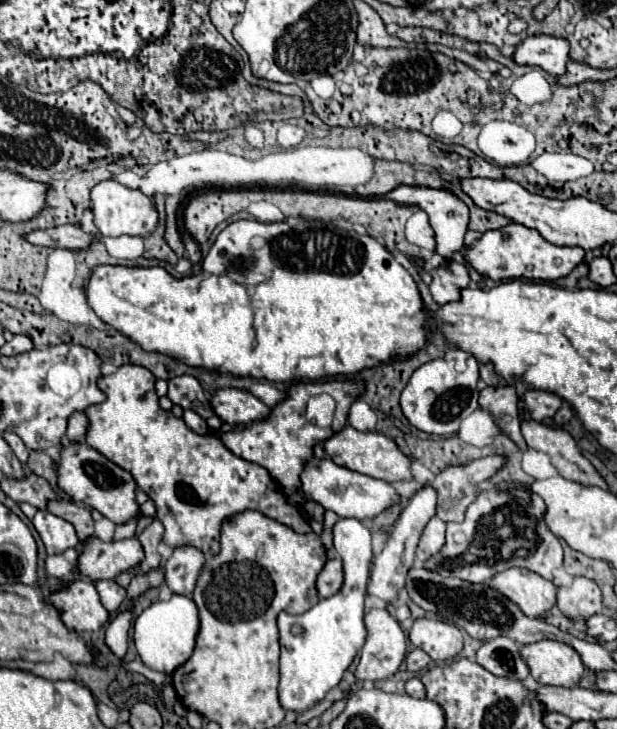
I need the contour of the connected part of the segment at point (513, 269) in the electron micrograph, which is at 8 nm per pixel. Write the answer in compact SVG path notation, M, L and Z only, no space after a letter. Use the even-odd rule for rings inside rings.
M509 223L503 229L483 233L481 239L469 251L465 251L465 257L481 275L493 281L507 281L507 279L521 279L521 277L533 281L541 281L541 279L555 281L569 275L579 263L583 263L585 249L553 245L545 241L539 231L533 231L519 223Z

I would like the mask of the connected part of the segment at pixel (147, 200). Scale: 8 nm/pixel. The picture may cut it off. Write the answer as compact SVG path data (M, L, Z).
M113 179L101 181L91 189L91 211L95 215L95 227L101 235L119 237L119 235L139 235L145 237L153 233L157 225L157 209L151 197L145 197L139 189L129 189Z

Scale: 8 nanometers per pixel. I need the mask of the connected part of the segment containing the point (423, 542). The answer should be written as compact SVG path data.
M433 517L425 525L425 531L421 533L421 539L417 545L417 559L427 561L431 555L435 555L441 549L443 543L445 543L445 523L439 517Z

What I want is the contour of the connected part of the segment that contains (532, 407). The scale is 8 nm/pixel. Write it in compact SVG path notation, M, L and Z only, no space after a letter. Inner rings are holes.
M527 391L523 395L525 407L529 415L537 421L545 421L557 413L557 409L563 405L563 399L549 393L549 391Z

